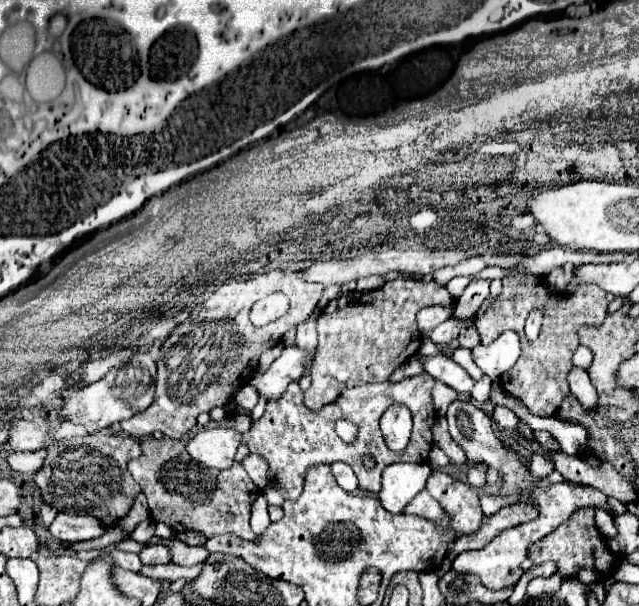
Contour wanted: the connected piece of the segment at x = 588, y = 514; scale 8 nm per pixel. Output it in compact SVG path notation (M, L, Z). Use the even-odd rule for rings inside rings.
M580 508L576 510L570 520L566 520L566 524L558 526L552 534L548 534L546 538L542 538L540 542L532 544L528 548L528 558L534 564L542 564L546 560L556 560L558 562L558 574L564 578L578 578L580 572L588 570L588 572L600 572L600 578L590 578L590 580L602 580L604 576L608 576L606 572L612 570L612 554L608 550L608 546L604 544L604 536L596 530L594 526L594 508ZM588 558L588 566L590 568L582 568L586 564ZM598 560L602 560L604 568L596 568ZM594 566L594 568L592 568Z

